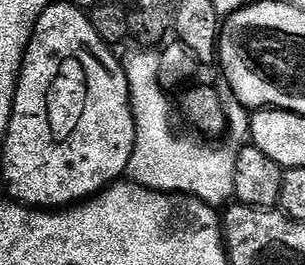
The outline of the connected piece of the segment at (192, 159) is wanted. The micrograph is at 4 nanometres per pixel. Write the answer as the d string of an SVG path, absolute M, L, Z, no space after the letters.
M153 49L137 50L141 51L129 51L123 55L129 86L129 104L135 121L135 145L131 161L125 170L128 182L168 195L190 195L211 207L224 208L235 196L235 161L238 148L204 147L192 139L192 134L176 135L173 132L173 119L169 116L170 96L159 83L160 54Z

